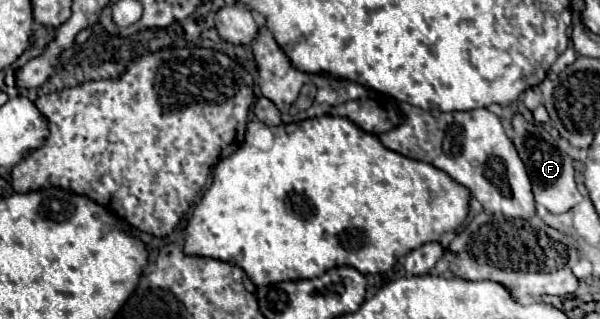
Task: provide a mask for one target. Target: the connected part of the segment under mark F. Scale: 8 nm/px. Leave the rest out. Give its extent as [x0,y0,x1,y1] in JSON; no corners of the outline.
[514,115,582,213]

